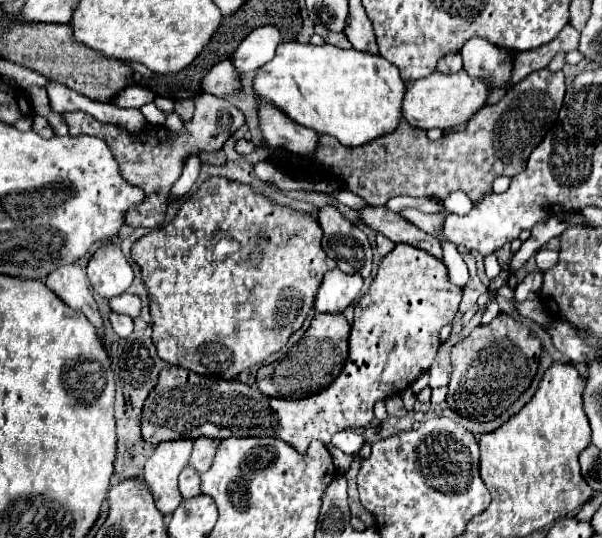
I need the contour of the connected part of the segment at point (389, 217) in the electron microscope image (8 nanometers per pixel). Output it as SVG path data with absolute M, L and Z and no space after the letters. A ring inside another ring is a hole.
M365 207L359 211L359 223L369 229L383 233L393 243L407 243L419 247L435 257L441 257L441 245L435 237L423 233L419 227L409 223L405 217L389 211L387 207Z

